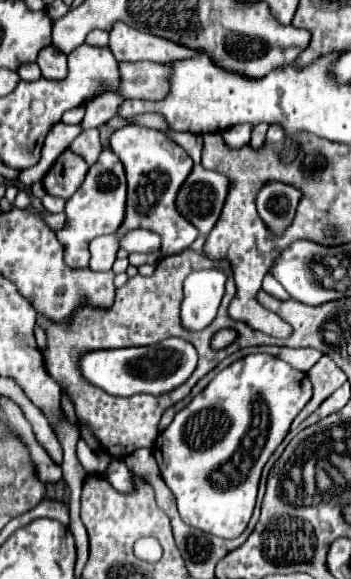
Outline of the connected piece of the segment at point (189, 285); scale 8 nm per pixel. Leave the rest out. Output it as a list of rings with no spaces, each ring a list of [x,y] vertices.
[[[222,269],[196,271],[184,281],[182,325],[188,329],[204,329],[216,317],[218,305],[226,287],[226,273]]]

